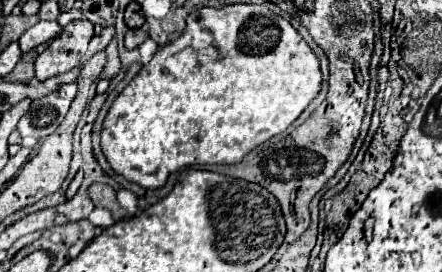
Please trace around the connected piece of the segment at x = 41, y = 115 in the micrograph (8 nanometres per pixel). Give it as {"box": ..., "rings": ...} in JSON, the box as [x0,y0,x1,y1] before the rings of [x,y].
{"box":[18,83,78,143],"rings":[[[72,83],[60,87],[56,93],[50,93],[48,97],[32,101],[30,111],[18,123],[18,131],[22,139],[32,139],[38,143],[46,139],[50,133],[54,133],[64,121],[76,93],[78,93],[78,85]]]}

